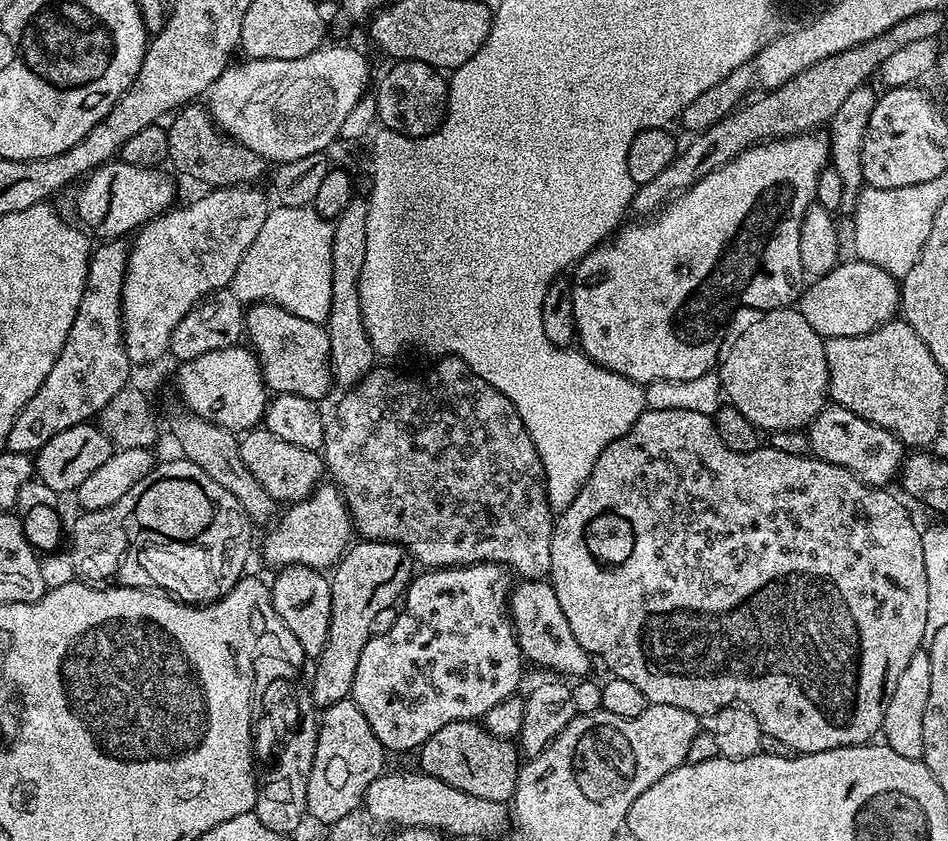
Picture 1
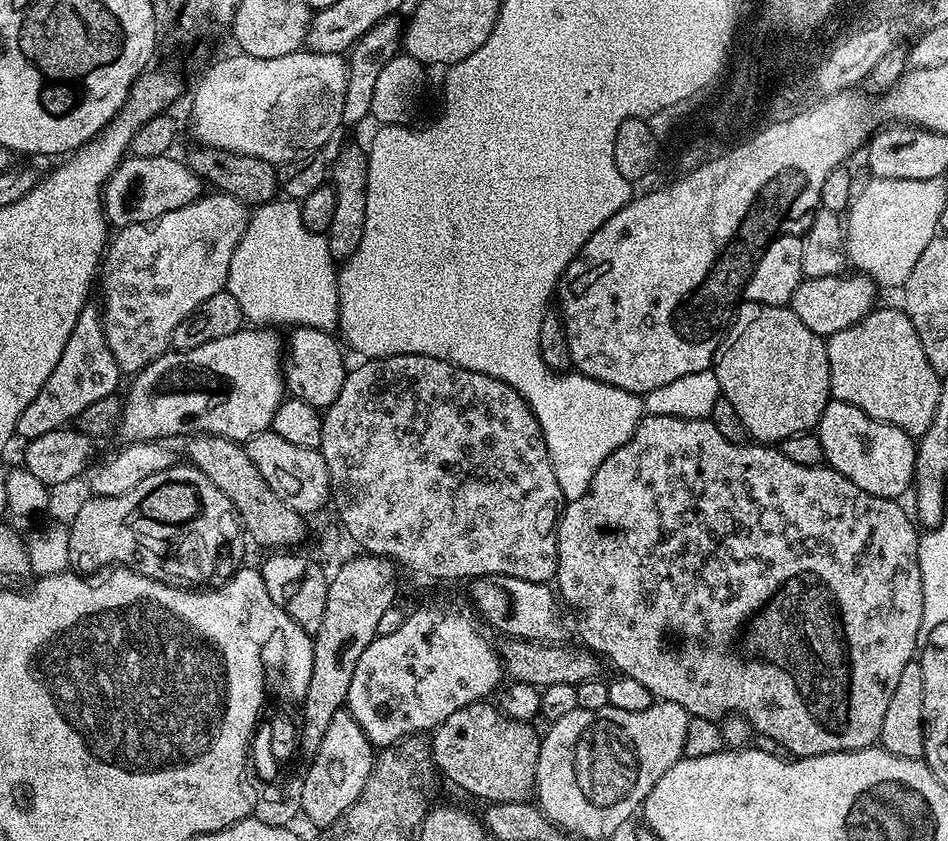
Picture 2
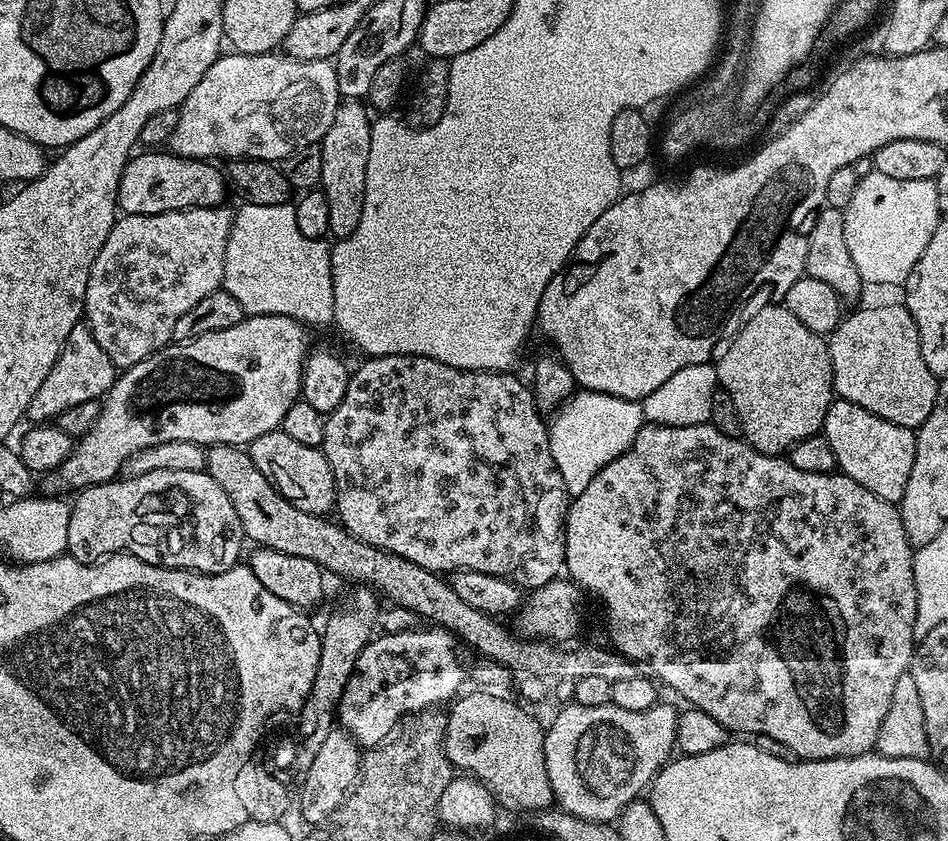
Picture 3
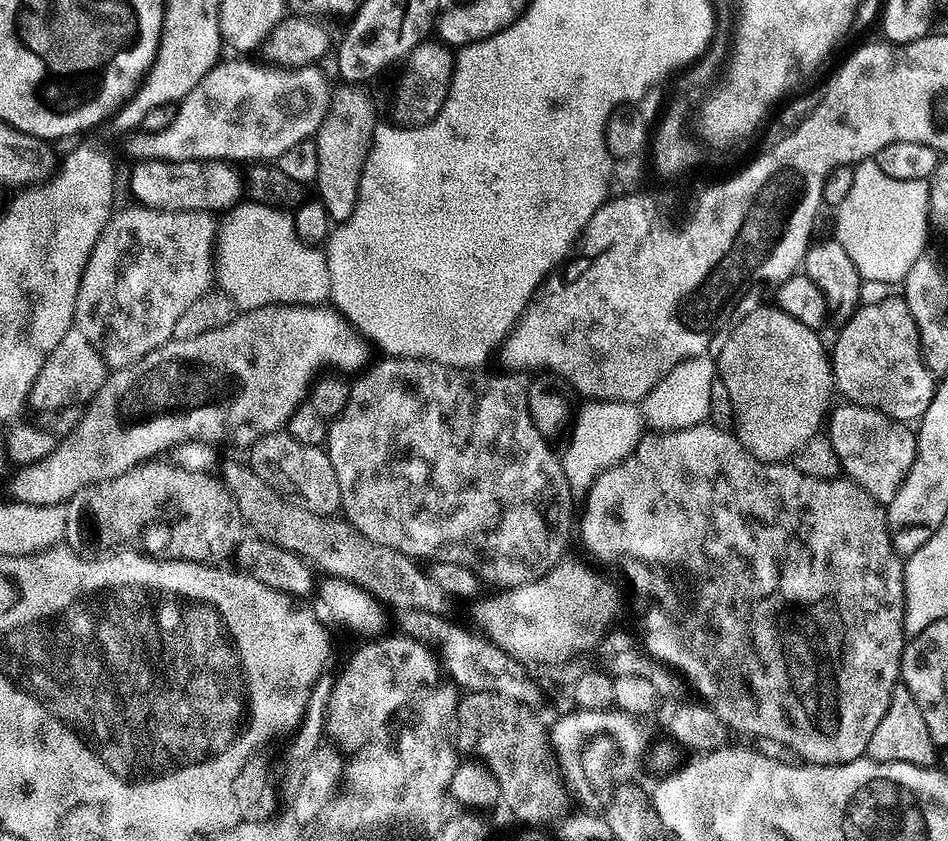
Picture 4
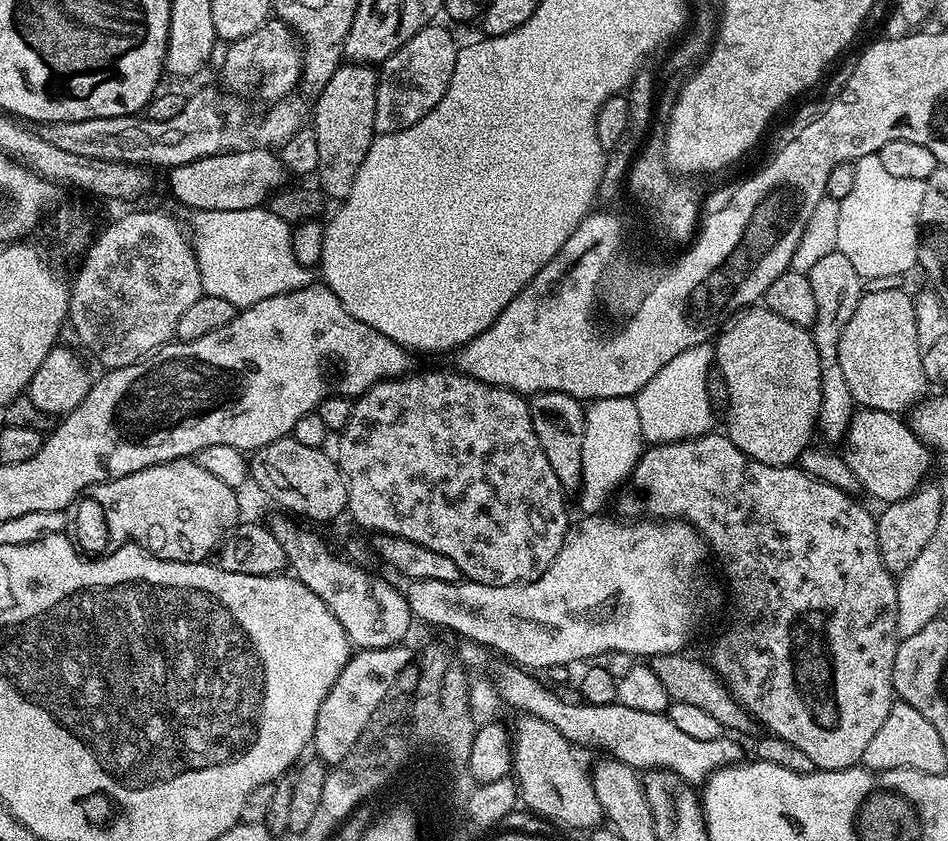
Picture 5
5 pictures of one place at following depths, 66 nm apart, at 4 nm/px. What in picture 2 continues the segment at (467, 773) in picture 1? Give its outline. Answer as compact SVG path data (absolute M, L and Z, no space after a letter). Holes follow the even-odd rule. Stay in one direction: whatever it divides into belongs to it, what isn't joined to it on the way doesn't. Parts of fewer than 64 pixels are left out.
M489 701L462 706L462 710L454 710L454 714L431 733L435 771L483 802L527 801L535 789L537 754L542 739L539 731L532 727L531 723L505 717L499 707Z

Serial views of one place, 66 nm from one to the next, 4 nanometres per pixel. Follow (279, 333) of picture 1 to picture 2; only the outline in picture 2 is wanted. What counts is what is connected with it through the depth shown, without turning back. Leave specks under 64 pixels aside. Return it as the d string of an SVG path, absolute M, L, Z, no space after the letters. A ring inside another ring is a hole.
M293 327L289 332L292 333L289 334L288 340L286 336L286 359L282 364L287 391L295 399L310 406L321 410L329 408L334 398L342 394L342 382L346 375L344 356L340 353L341 341L331 331L323 332L317 328Z

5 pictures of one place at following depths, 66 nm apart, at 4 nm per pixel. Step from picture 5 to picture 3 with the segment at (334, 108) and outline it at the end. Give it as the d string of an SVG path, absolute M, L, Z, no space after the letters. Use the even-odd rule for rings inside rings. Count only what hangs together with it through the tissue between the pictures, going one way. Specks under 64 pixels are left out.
M344 100L340 109L334 114L334 122L330 122L330 130L326 130L318 147L322 158L322 178L318 188L323 192L330 206L329 233L336 238L346 238L356 227L362 216L362 202L366 190L366 162L370 162L370 134L372 120L368 116L369 109L359 100Z

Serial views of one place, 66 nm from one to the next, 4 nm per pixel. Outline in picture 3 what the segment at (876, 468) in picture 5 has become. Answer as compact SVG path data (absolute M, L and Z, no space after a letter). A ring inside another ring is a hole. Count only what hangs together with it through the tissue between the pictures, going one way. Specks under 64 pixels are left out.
M836 398L828 407L822 434L834 454L837 469L843 475L849 476L854 482L858 482L858 486L866 486L866 490L870 490L870 494L878 494L878 498L899 505L902 494L906 490L906 482L910 482L910 470L914 467L916 432L913 429L898 426L854 402Z

